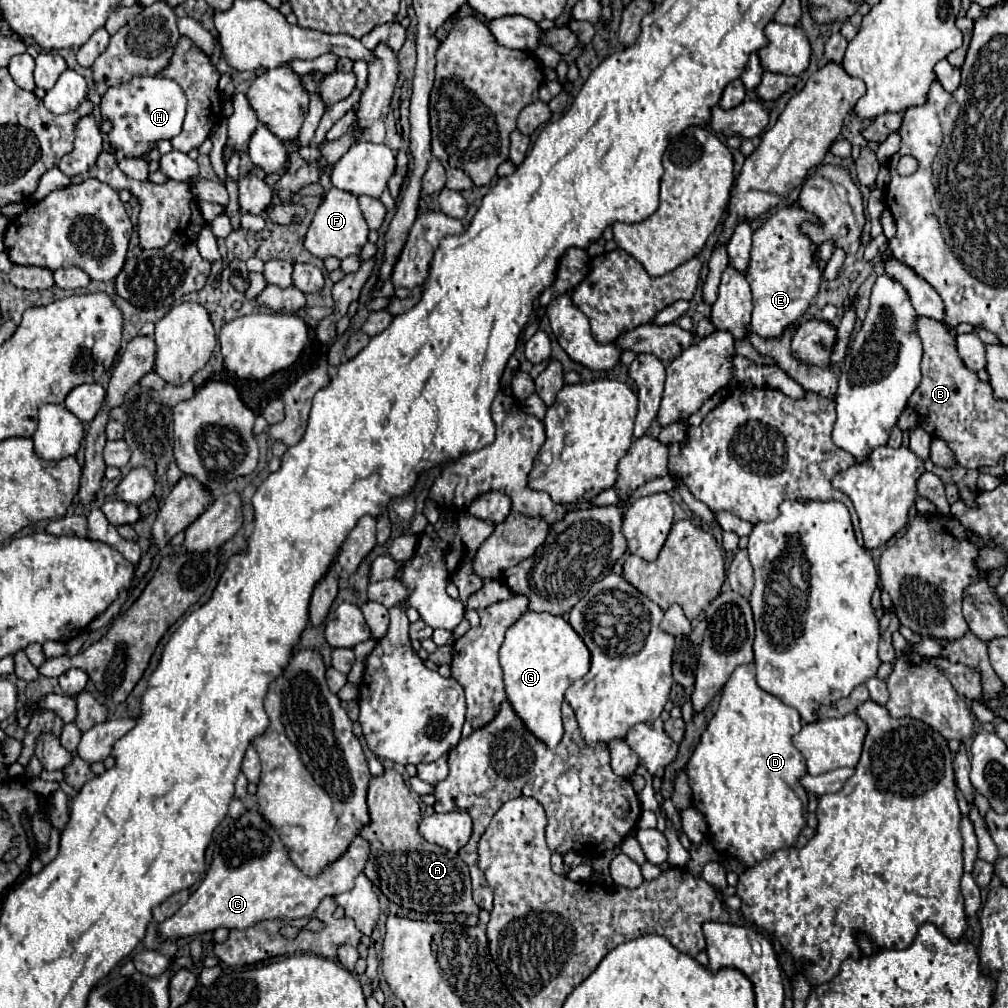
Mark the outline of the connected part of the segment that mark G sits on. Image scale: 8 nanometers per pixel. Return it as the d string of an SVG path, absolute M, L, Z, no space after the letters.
M524 613L508 631L500 647L506 695L514 713L528 731L546 747L556 747L562 739L562 701L566 689L590 669L590 653L578 633L562 617L550 613Z

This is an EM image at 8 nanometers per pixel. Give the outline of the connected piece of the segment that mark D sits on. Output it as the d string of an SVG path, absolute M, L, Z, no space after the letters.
M752 663L740 665L730 675L722 687L720 705L686 765L686 775L694 793L692 805L704 815L712 845L718 853L732 855L746 867L754 867L768 859L774 851L796 845L798 835L806 825L805 804L808 797L800 785L800 777L806 775L806 759L792 745L792 737L800 729L802 721L798 711L758 687L756 667Z

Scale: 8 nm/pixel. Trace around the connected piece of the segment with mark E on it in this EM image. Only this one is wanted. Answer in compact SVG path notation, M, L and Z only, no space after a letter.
M798 205L778 209L754 235L752 235L752 257L746 279L752 287L752 323L750 331L764 337L776 339L782 333L800 323L804 311L810 307L818 293L822 273L812 259L812 243L800 233L800 223L810 219Z

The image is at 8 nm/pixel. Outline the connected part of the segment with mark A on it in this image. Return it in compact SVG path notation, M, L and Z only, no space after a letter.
M392 767L384 769L384 775L372 777L368 787L368 811L370 811L370 825L360 831L360 835L370 843L370 859L366 863L364 875L388 897L388 901L418 911L418 913L466 913L478 915L478 905L472 899L470 887L470 873L468 865L460 859L458 853L442 849L438 845L430 845L418 833L418 823L422 821L420 807L412 797L410 789L406 787L402 775L398 775Z

